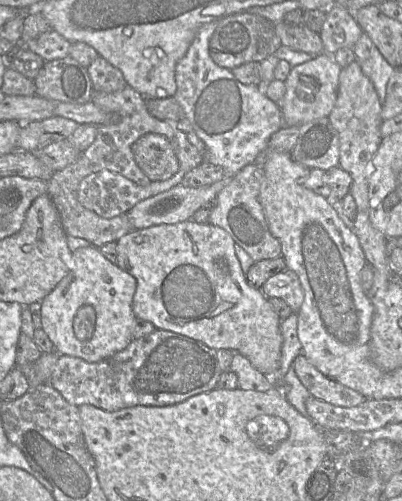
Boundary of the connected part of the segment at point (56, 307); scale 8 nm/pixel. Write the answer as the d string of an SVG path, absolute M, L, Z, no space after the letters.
M91 245L74 251L70 272L41 302L42 329L55 346L55 352L87 362L99 362L125 349L133 340L136 316L132 302L136 288L137 280L105 258L99 248Z

